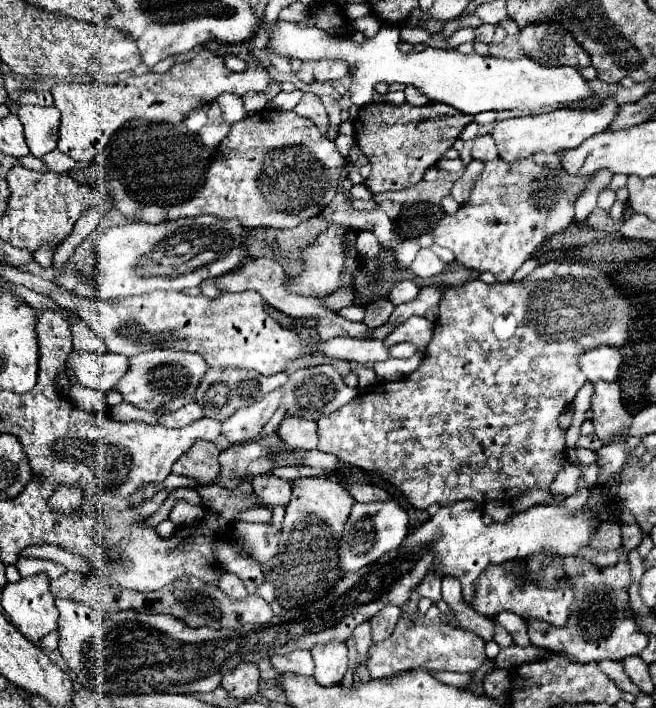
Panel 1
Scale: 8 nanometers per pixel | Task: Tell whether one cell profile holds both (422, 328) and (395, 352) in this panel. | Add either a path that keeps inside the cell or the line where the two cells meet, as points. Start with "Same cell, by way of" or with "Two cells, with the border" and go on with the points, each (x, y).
Two cells, with the border (389, 349), (392, 348), (392, 346), (395, 346), (399, 343), (412, 343), (414, 344), (414, 346), (416, 346), (417, 352)

